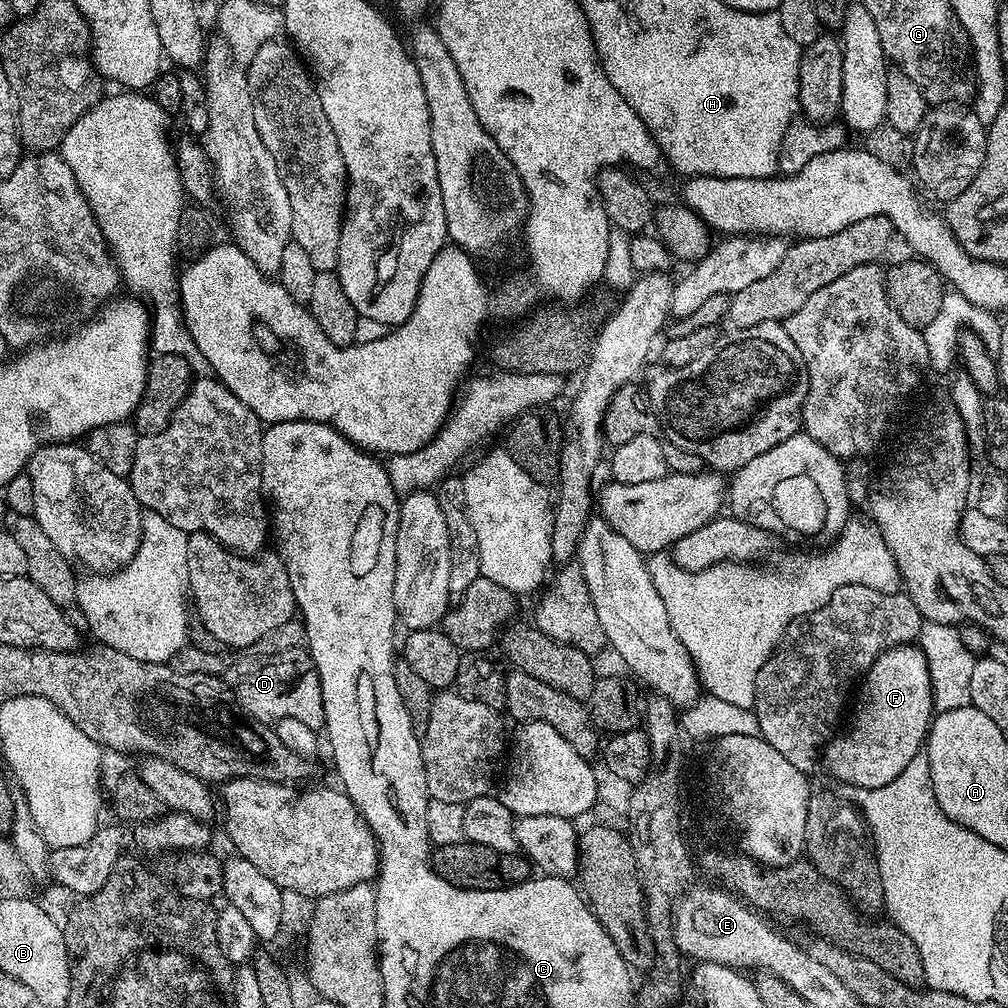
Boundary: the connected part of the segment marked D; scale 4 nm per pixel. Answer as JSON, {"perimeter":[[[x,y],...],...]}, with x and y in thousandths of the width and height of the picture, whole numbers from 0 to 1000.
{"perimeter":[[[301,642],[289,643],[280,649],[239,654],[222,668],[220,674],[230,684],[234,697],[251,714],[273,716],[280,712],[296,712],[304,720],[317,724],[321,720],[321,701],[317,670],[309,651]]]}

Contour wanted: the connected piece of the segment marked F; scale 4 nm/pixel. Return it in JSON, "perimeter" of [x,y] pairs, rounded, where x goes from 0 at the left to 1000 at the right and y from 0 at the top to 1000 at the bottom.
{"perimeter":[[[903,638],[890,639],[889,642],[878,645],[863,661],[863,665],[857,668],[851,690],[852,687],[857,694],[849,698],[845,722],[826,729],[818,738],[815,758],[816,761],[821,761],[821,766],[827,773],[834,774],[841,782],[879,780],[879,776],[887,776],[887,772],[891,772],[891,768],[895,768],[895,764],[903,760],[903,752],[914,749],[921,732],[921,719],[927,711],[923,665],[915,643]]]}

